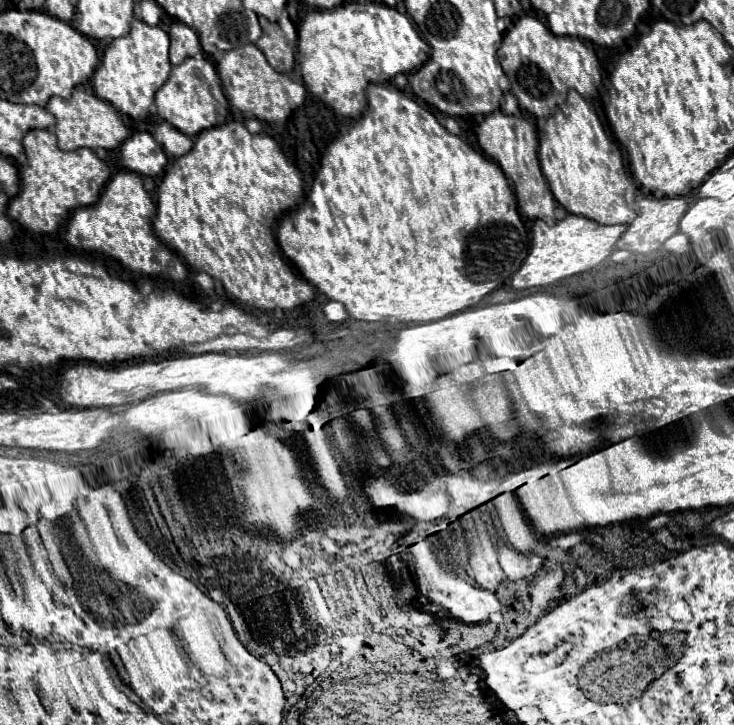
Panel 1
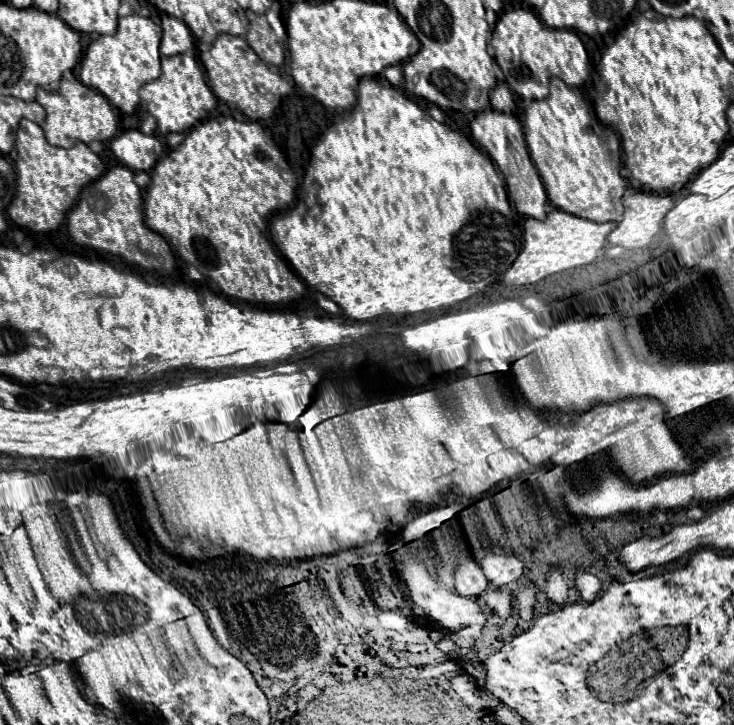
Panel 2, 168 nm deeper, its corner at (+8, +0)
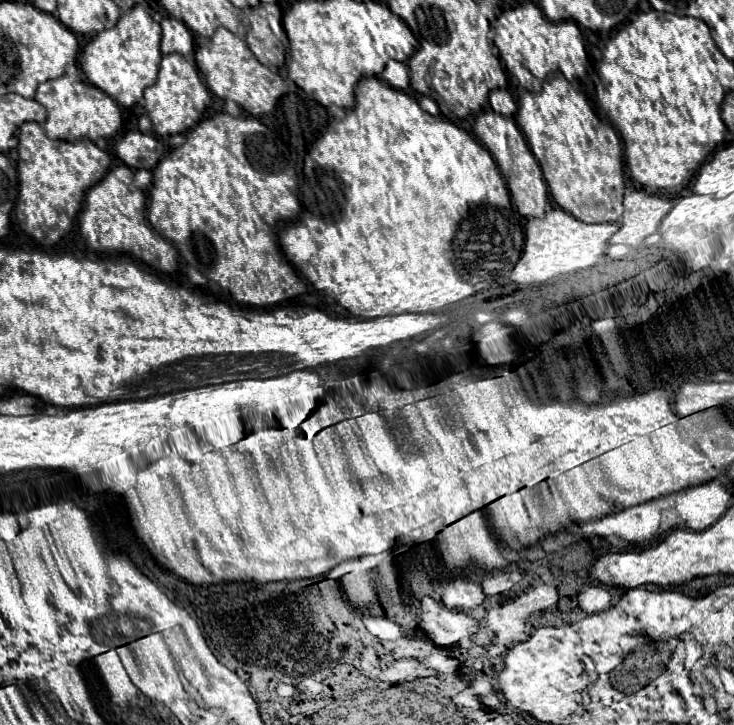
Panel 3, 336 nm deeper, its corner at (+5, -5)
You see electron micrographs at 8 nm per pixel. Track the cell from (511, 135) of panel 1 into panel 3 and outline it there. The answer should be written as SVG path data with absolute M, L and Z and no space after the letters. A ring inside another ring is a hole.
M481 112L477 116L475 128L473 128L475 136L479 138L479 142L491 152L491 156L495 158L503 178L507 180L509 192L511 192L511 200L515 202L517 210L521 216L537 216L537 218L544 218L546 207L548 205L548 190L541 174L541 166L535 160L533 152L527 146L527 140L523 138L519 126L505 118L499 116L497 112Z

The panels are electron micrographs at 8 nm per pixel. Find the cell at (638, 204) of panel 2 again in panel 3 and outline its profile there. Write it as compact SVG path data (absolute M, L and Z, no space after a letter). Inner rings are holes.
M635 190L623 200L625 212L621 220L621 228L613 234L611 244L627 244L631 248L639 248L643 240L657 232L661 220L669 214L671 202L651 196L643 190Z

